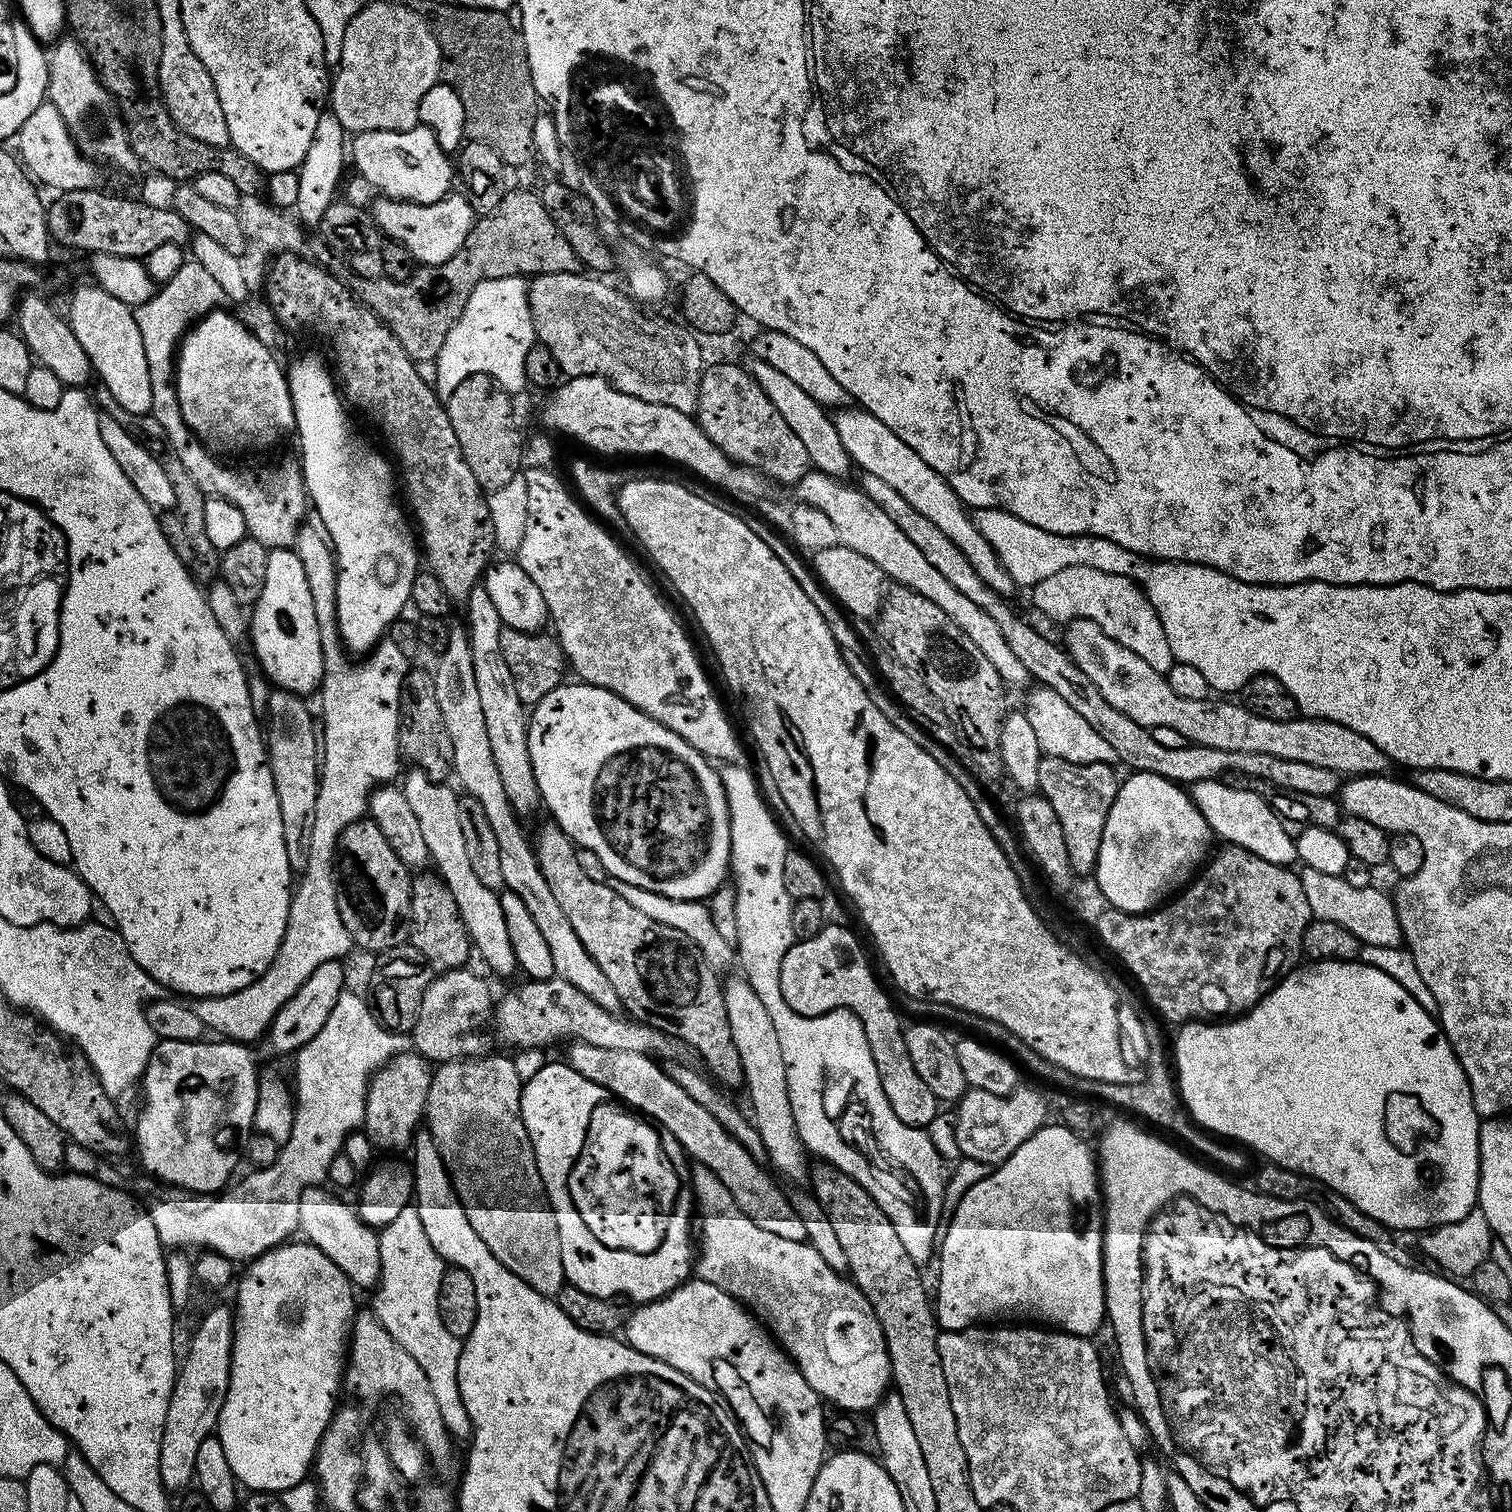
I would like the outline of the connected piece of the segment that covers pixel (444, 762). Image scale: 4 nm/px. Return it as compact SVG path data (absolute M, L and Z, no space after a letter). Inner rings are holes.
M413 669L405 676L400 691L400 748L403 757L438 778L451 773L453 748L436 699L435 680L429 671Z

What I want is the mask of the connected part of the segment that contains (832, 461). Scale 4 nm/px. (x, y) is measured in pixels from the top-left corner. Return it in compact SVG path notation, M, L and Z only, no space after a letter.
M756 358L752 362L753 364L750 364L752 377L762 386L770 402L774 402L778 414L786 418L786 426L790 426L790 430L794 430L794 434L802 438L802 446L806 446L809 465L815 471L825 472L828 476L847 477L848 466L850 468L848 451L842 446L842 438L838 436L835 419L831 415L827 416L829 413L826 408L806 394L806 391L802 390L791 378L781 374L774 366L768 365L765 360Z

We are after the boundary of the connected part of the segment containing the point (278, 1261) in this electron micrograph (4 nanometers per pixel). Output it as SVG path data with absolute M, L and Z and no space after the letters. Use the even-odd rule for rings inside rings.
M292 1243L278 1244L251 1261L236 1292L229 1390L214 1432L226 1450L230 1470L252 1492L283 1494L309 1475L324 1431L338 1411L336 1395L340 1388L342 1392L352 1321L358 1311L348 1275L314 1244Z

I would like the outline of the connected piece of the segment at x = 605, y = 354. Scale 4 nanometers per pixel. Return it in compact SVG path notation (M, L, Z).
M580 272L531 277L528 300L535 339L546 345L554 358L558 358L558 366L565 377L602 376L608 383L622 390L622 394L642 398L642 402L654 402L674 410L695 413L700 380L704 377L706 367L704 352L695 340L697 337L683 323L671 324L668 320L659 320L656 316L639 312L636 309L637 301L627 291L619 292L604 280L607 279Z

